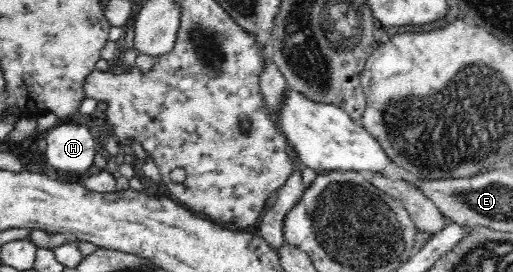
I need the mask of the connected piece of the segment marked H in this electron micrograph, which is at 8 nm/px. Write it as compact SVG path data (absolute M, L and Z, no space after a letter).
M66 122L50 129L44 136L47 147L43 161L50 169L50 173L65 173L78 177L86 173L94 165L95 139L91 136L89 127L85 124L72 124Z

